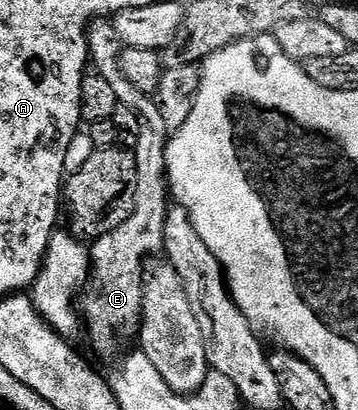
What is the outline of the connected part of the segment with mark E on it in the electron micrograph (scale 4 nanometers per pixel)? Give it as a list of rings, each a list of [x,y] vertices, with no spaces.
[[[113,21],[91,22],[88,37],[93,69],[116,88],[121,105],[137,111],[140,124],[139,143],[133,149],[138,173],[134,211],[128,220],[124,220],[124,224],[120,224],[120,228],[108,232],[89,247],[92,273],[80,298],[80,318],[84,323],[84,334],[86,330],[90,337],[91,348],[102,358],[117,359],[123,353],[122,346],[128,345],[133,338],[135,341],[140,334],[144,285],[142,261],[157,250],[159,253],[164,247],[164,224],[172,205],[172,195],[166,181],[168,131],[157,101],[151,95],[140,92],[140,88],[135,88],[128,80],[122,67],[124,47]]]

